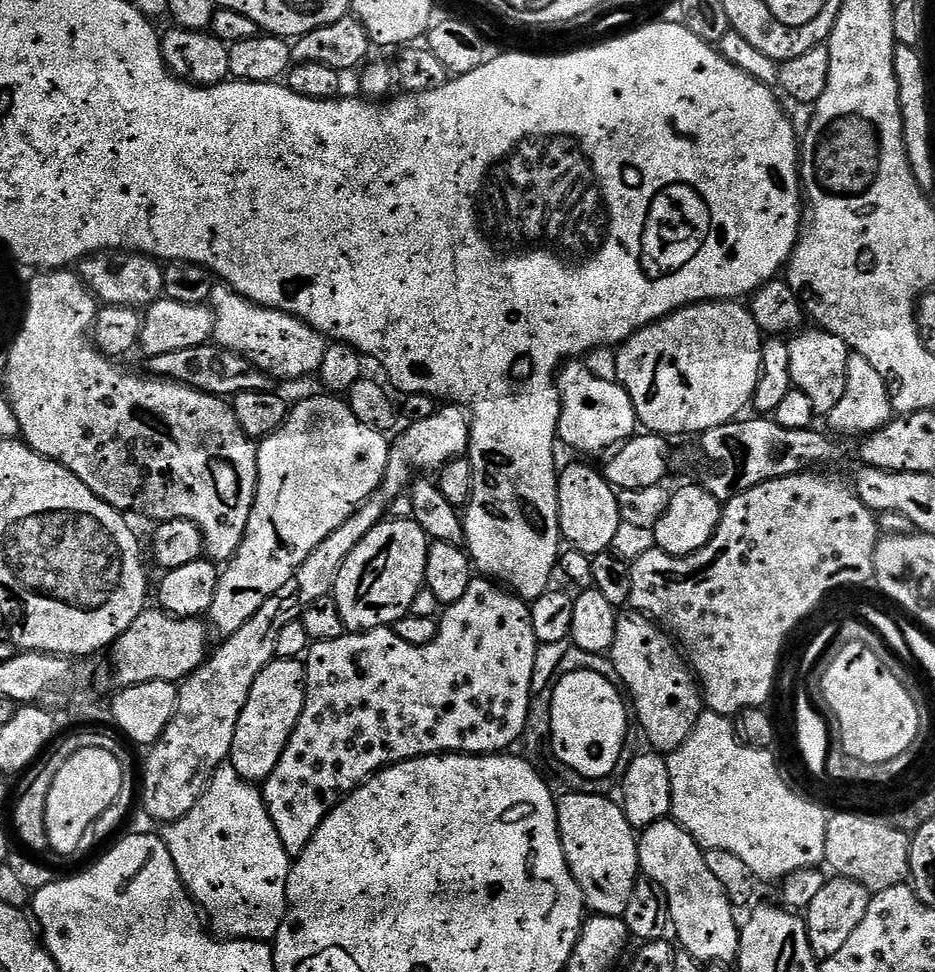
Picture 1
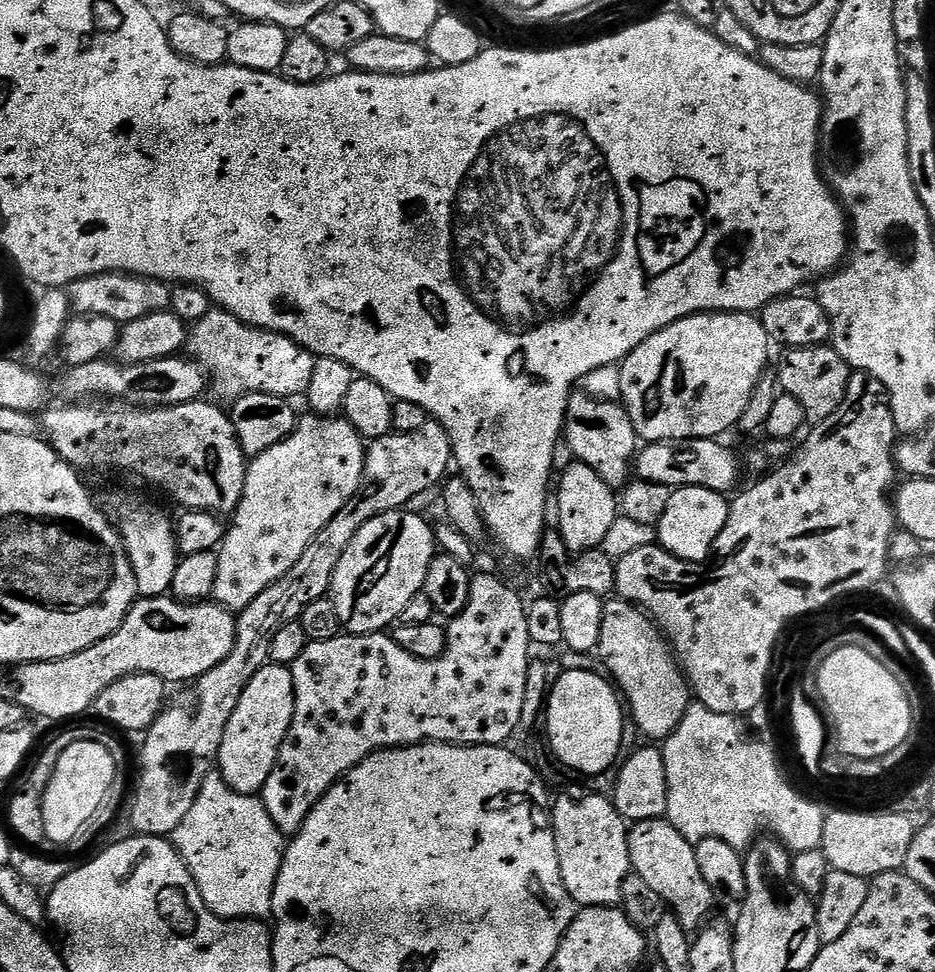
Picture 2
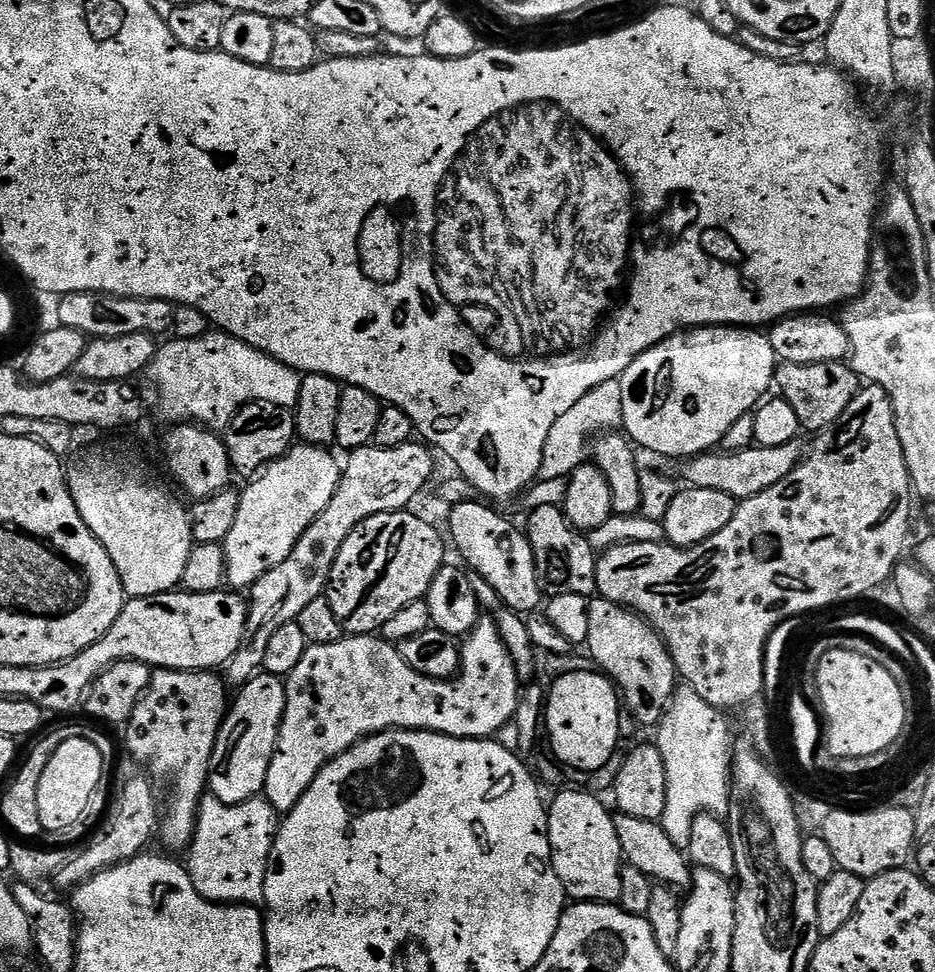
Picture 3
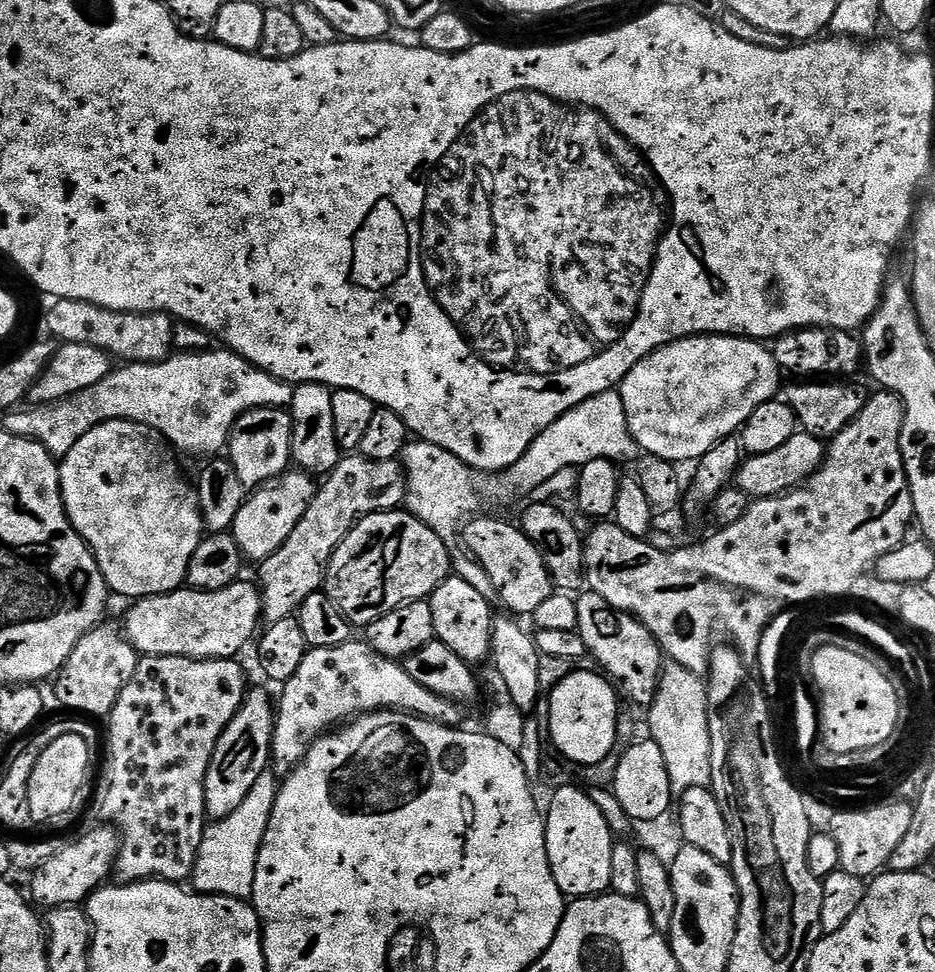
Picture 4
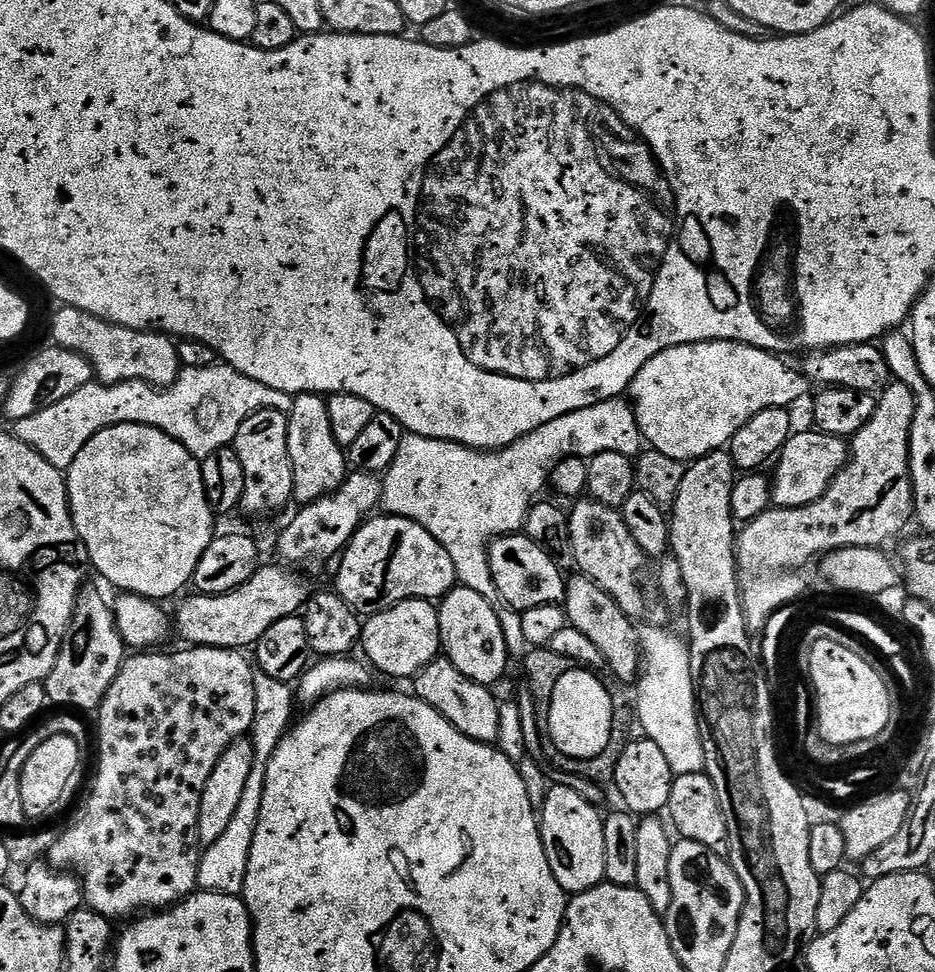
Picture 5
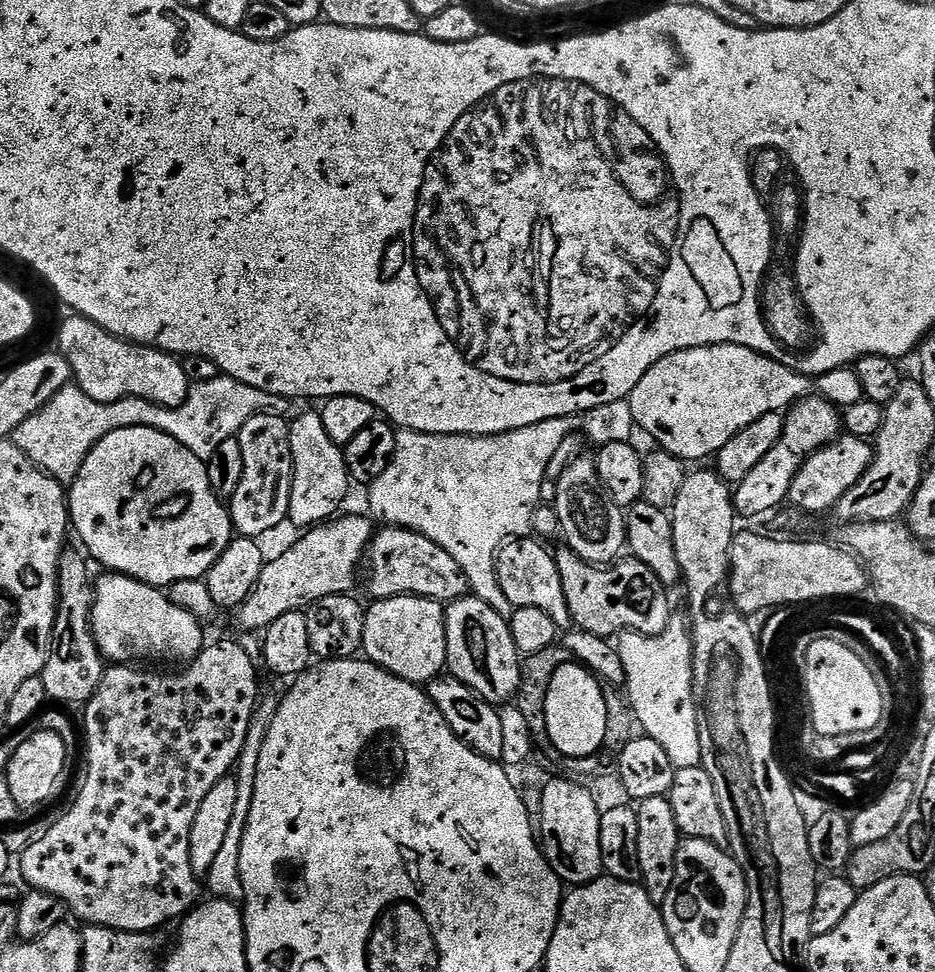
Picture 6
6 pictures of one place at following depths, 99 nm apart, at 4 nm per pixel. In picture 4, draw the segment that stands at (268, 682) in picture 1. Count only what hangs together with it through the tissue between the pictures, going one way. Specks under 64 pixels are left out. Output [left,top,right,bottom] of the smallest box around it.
[205,688,276,821]

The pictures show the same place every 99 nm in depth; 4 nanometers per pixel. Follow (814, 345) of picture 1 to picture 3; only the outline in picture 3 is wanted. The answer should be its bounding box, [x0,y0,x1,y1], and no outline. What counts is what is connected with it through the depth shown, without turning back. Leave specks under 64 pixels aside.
[774,362,862,434]

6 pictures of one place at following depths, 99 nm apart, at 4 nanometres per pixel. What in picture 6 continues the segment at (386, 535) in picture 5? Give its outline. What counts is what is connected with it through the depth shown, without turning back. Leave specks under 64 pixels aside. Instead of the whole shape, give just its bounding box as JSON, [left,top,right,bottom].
[366,526,469,602]

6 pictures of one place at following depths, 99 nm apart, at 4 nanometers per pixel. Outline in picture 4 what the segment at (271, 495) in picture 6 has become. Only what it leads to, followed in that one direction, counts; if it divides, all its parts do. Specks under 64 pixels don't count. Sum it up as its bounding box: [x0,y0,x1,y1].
[226,408,292,490]

